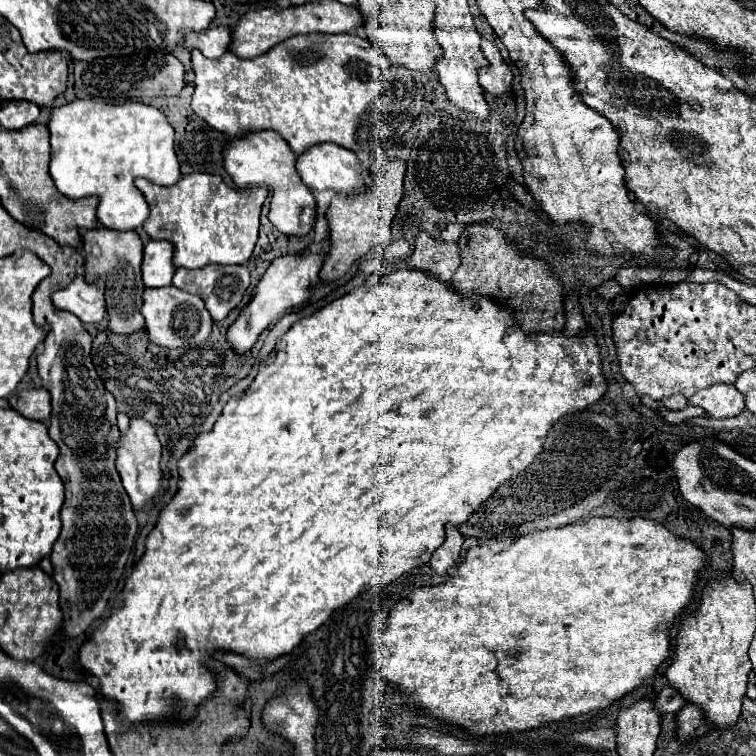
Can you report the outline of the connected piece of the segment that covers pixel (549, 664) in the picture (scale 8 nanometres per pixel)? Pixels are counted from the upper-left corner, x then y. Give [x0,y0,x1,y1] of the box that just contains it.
[379,517,709,735]

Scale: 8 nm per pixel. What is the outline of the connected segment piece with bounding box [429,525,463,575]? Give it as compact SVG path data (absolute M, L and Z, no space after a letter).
M447 525L447 539L445 543L433 553L431 561L429 561L429 567L433 571L439 571L439 575L447 573L455 563L457 563L457 557L461 553L461 545L463 545L463 537L461 533L457 531L457 527L453 525Z

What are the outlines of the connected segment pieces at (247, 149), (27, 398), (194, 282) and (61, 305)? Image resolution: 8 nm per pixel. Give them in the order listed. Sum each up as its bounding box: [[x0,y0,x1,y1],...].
[[225,131,317,237],[9,389,51,423],[173,265,249,321],[53,275,105,323]]

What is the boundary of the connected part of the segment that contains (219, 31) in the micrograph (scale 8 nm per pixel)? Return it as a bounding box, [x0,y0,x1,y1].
[185,27,231,59]

